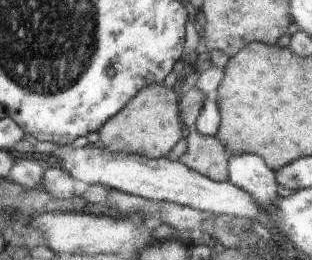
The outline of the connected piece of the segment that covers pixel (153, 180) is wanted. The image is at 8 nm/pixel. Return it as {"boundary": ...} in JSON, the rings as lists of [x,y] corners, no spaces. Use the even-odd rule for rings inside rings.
{"boundary":[[[70,144],[59,145],[48,156],[54,155],[64,169],[85,185],[107,185],[116,191],[140,196],[157,202],[172,202],[181,206],[207,211],[218,215],[243,217],[257,221],[258,206],[249,193],[232,182],[215,182],[204,177],[182,162],[169,158],[149,158],[126,152],[111,152],[99,144],[74,148]]]}

